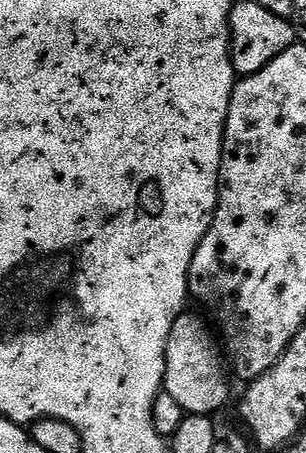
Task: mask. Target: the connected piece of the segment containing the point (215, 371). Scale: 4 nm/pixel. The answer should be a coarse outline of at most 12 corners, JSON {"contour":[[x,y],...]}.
{"contour":[[184,313],[169,333],[163,390],[188,415],[227,403],[212,328]]}

